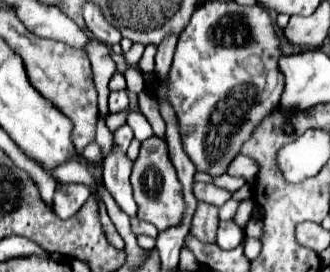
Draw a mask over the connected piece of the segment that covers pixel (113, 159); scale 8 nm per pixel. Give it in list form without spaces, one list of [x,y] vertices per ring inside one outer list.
[[[123,125],[113,135],[113,149],[109,155],[105,155],[103,161],[103,183],[107,191],[113,195],[117,205],[129,215],[135,217],[137,205],[133,199],[129,175],[131,175],[131,159],[127,157],[127,147],[133,139],[133,131],[129,125]]]

